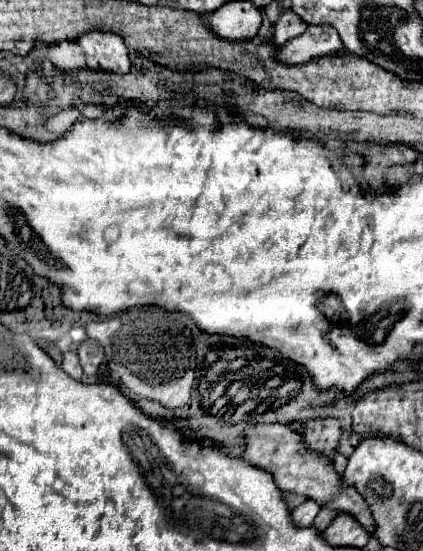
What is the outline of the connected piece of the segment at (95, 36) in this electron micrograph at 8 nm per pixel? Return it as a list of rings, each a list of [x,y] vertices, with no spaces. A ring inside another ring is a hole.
[[[89,31],[77,39],[85,53],[85,61],[89,69],[105,69],[115,73],[127,73],[131,67],[129,53],[125,41],[119,35],[103,33],[103,31]]]

